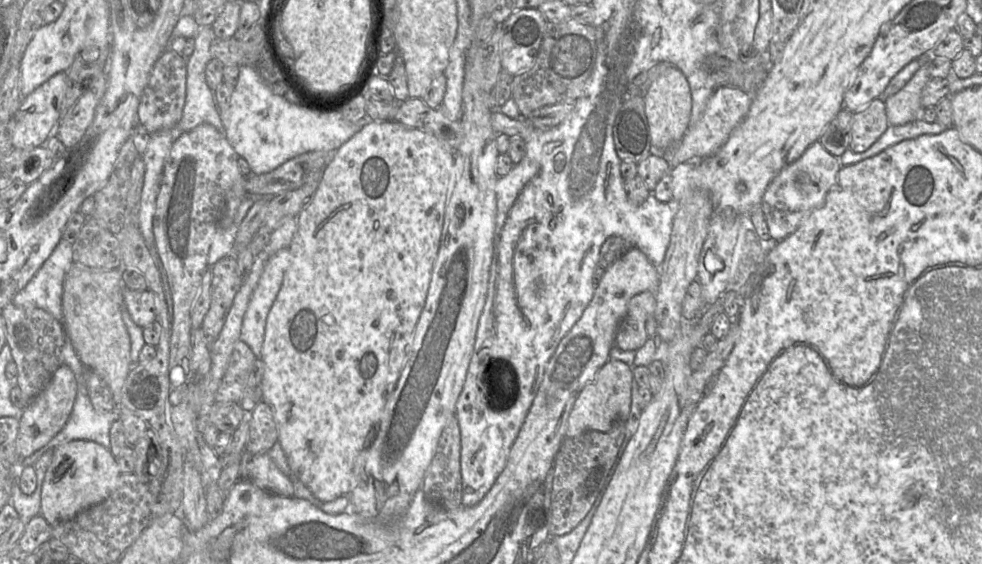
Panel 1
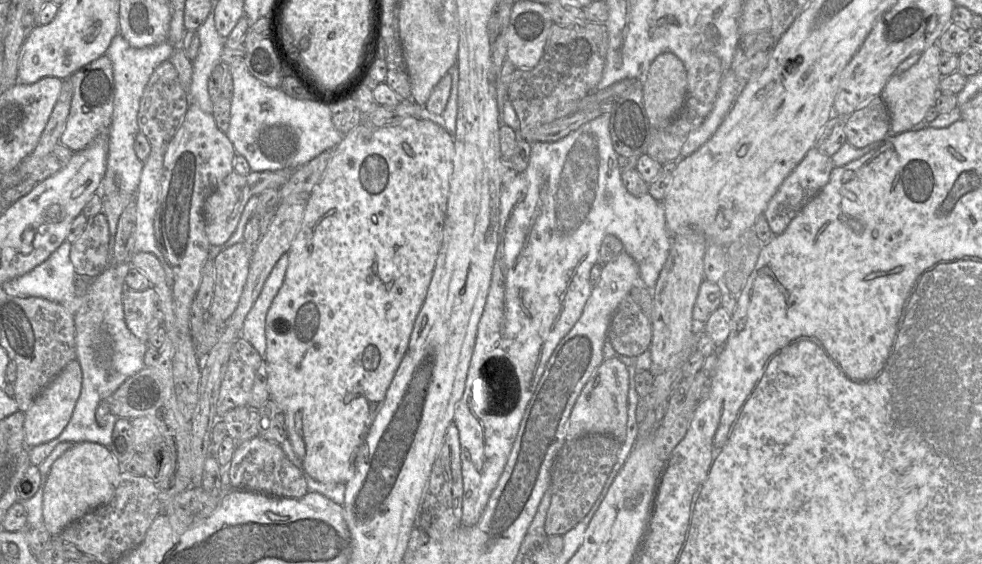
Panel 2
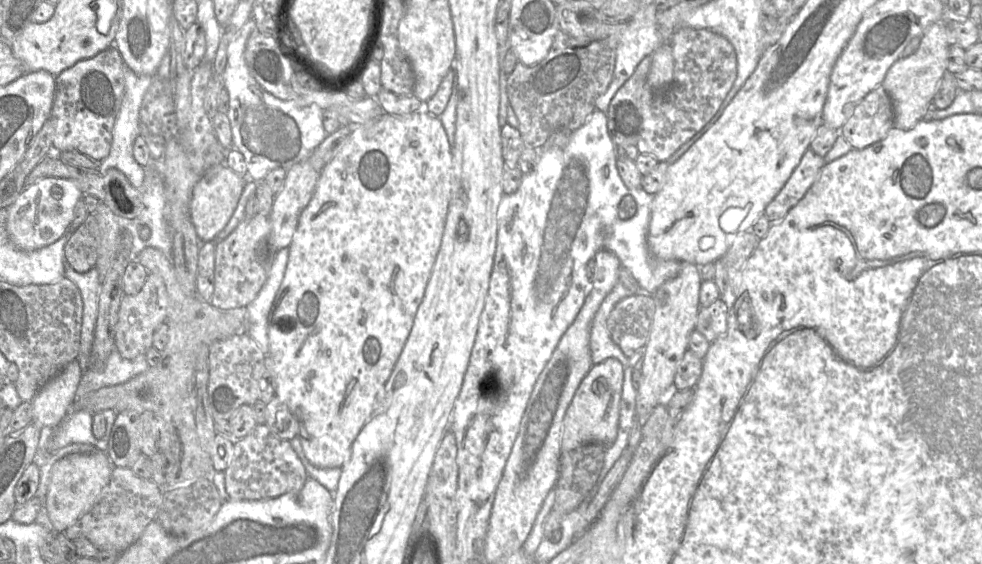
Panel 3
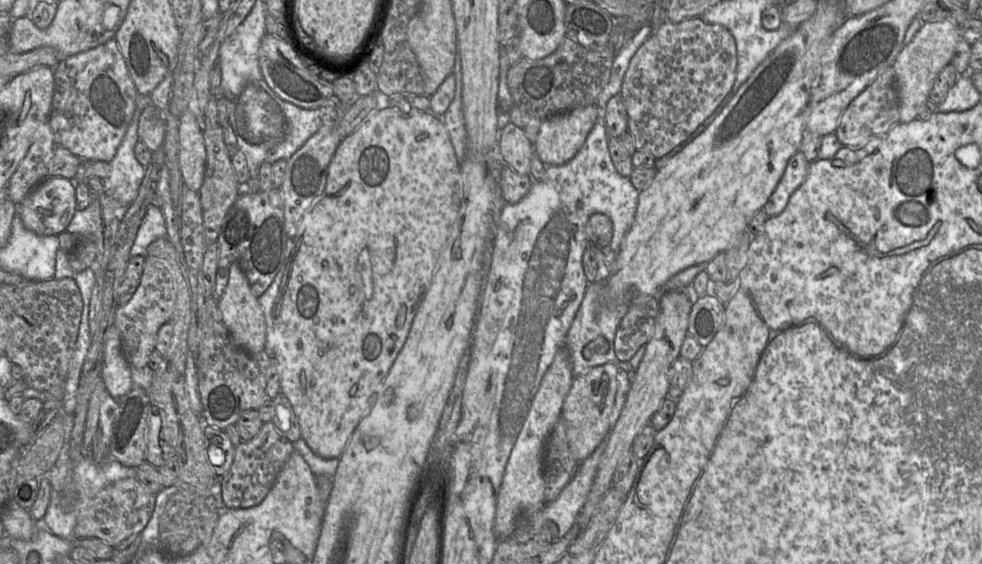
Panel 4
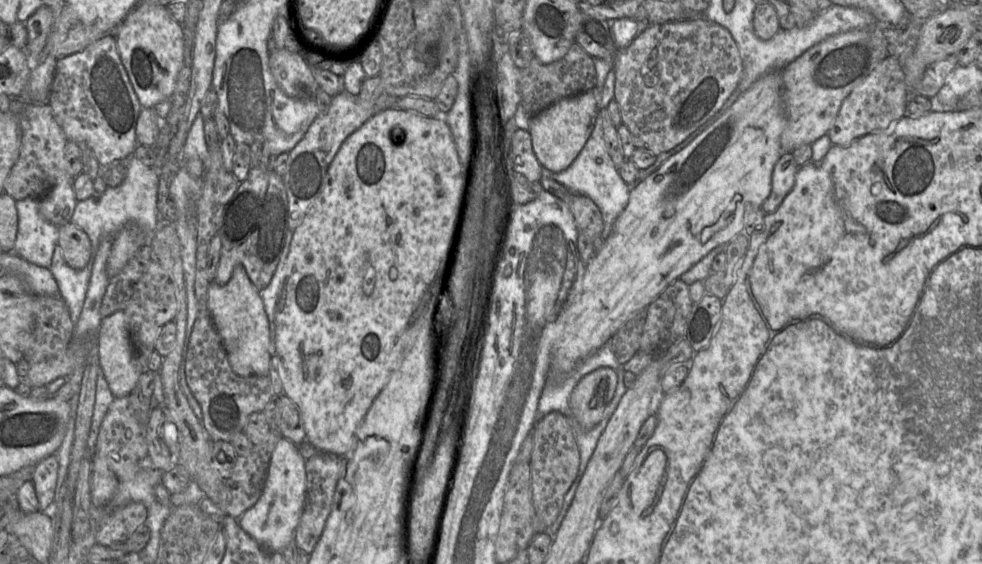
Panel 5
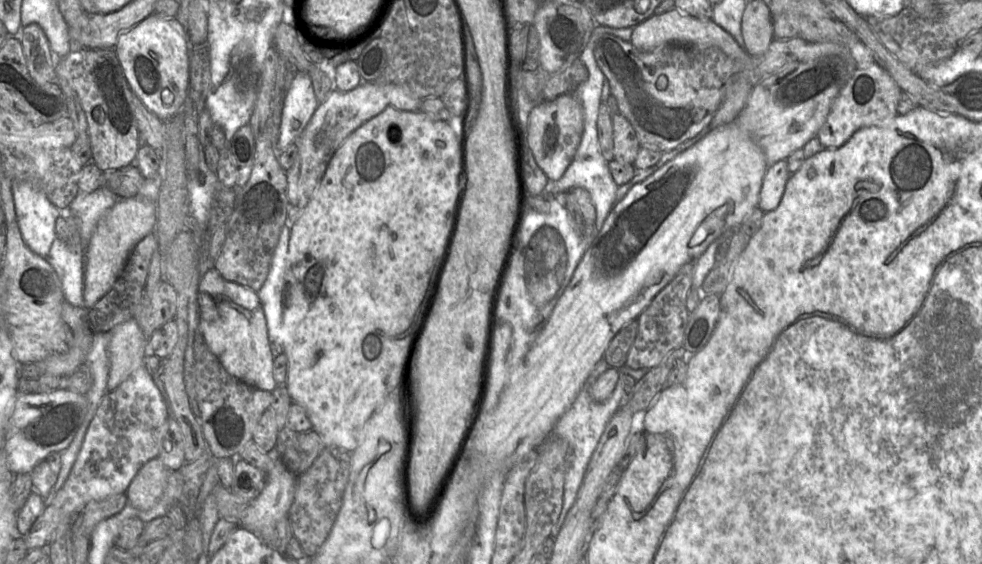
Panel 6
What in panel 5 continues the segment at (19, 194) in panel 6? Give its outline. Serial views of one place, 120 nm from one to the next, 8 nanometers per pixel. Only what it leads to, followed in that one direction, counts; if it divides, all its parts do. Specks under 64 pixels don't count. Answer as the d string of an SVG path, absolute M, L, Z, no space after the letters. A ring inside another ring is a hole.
M39 199L16 201L18 231L13 253L39 267L50 268L59 238L59 227L43 218Z

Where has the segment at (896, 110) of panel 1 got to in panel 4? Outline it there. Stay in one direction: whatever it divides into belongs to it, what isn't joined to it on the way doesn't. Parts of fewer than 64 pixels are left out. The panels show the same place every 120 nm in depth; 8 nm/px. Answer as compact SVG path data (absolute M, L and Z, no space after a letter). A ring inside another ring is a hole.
M948 20L923 22L922 27L910 43L901 49L893 64L901 123L917 119L919 111L929 99L934 80L941 70L951 62L955 47L960 39L958 24Z

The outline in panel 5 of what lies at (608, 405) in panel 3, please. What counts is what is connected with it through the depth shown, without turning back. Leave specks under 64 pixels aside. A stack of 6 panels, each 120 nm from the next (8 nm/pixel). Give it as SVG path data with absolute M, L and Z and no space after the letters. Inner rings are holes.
M608 367L599 368L578 382L570 397L570 408L581 427L591 429L602 420L617 382L617 372Z

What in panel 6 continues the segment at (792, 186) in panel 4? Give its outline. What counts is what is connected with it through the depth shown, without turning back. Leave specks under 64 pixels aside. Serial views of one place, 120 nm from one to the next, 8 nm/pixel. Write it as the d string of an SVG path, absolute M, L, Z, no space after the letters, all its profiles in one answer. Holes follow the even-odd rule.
M779 160L768 165L758 200L758 207L764 213L779 206L790 175L786 160Z

